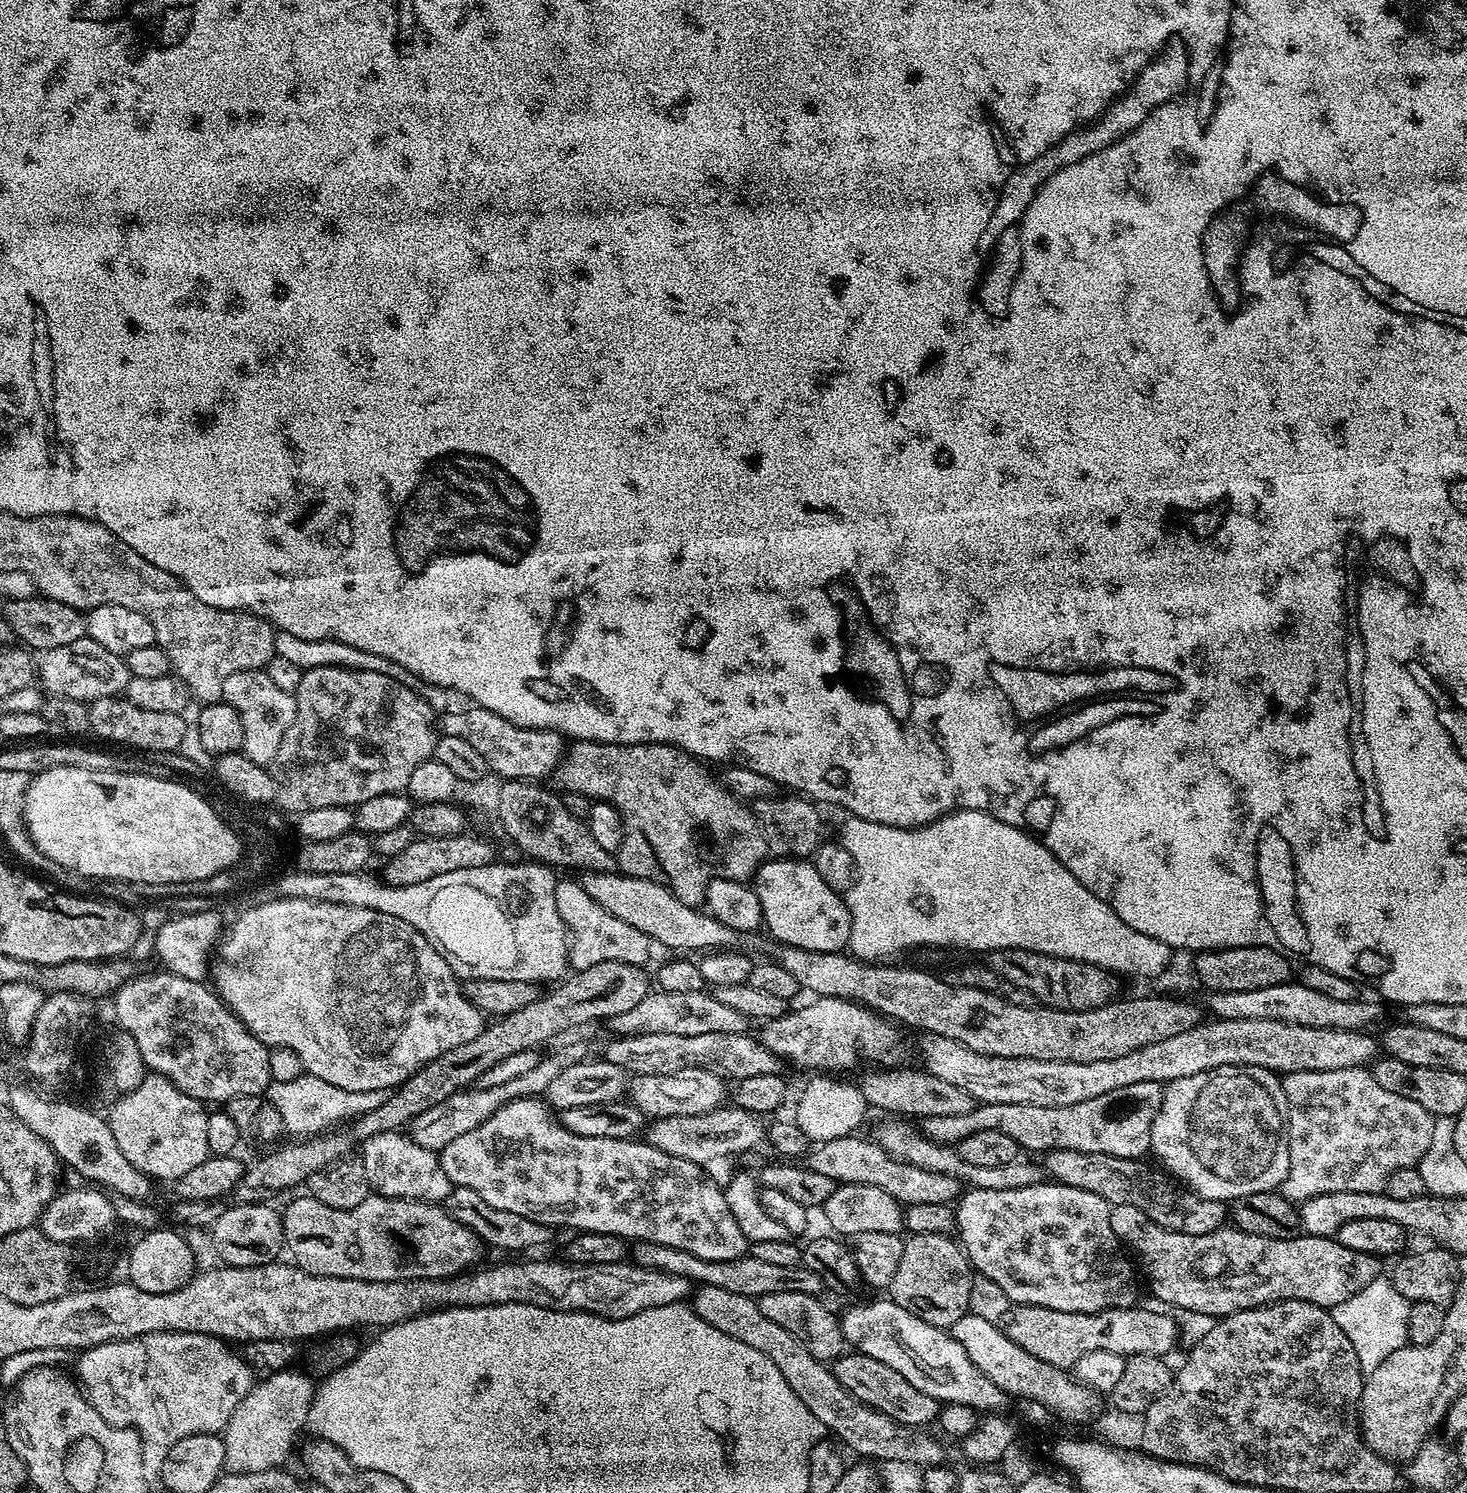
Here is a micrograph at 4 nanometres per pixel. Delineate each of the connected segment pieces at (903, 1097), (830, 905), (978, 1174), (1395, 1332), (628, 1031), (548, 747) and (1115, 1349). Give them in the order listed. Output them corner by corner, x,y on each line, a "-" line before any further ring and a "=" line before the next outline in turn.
909,1066
895,1068
881,1067
879,1070
868,1070
858,1087
873,1109
881,1108
884,1112
893,1112
896,1116
920,1116
921,1121
930,1118
946,1118
950,1114
970,1114
978,1101
970,1094
958,1090
951,1082
942,1082
942,1078
931,1076
927,1070
915,1072
=
769,859
760,865
760,871
754,877
754,887
758,902
762,902
763,927
769,928
773,938
781,940
781,945
819,952
848,948
852,919
845,897
822,882
822,874
818,874
815,863
807,859
=
880,1124
876,1128
874,1140
888,1153
906,1163
914,1164
928,1171
936,1171
938,1174
955,1176
961,1182
967,1182
973,1188
985,1188
986,1190
1018,1190
1022,1186
1045,1183
1046,1173
1039,1163
1027,1164
1024,1158
1010,1162
1010,1166
983,1167
970,1166
962,1162
962,1158
956,1153
955,1147
942,1146
936,1140
921,1134
919,1131
907,1132
896,1124
=
1381,1278
1370,1282
1370,1286
1366,1286
1366,1290
1358,1290
1358,1294
1354,1294
1354,1298
1331,1309
1334,1322
1338,1322
1338,1326
1342,1326
1342,1334
1346,1334
1346,1338
1350,1338
1350,1342
1354,1342
1360,1369
1365,1374
1382,1366
1382,1362
1386,1362
1386,1358
1390,1358
1390,1354
1394,1354
1394,1350
1408,1344
1406,1318
1409,1303
1407,1298
1398,1294
1391,1279
=
649,990
642,1002
630,1006
622,1014
614,1014
606,1021
606,1027
617,1037
642,1034
718,1034
719,1032
743,1032
746,1019
738,1010
718,1002
711,991
685,990
679,994
=
468,706
465,712
448,712
439,717
438,728
443,735
462,738
469,746
474,746
489,769
504,780
543,781
543,776
551,777
555,773
566,755
566,740
559,732
548,728
519,728
485,708
=
979,1274
972,1277
970,1312
998,1326
1014,1343
1034,1354
1034,1358
1065,1370
1075,1369
1078,1358
1082,1358
1082,1354
1091,1354
1093,1350
1110,1350
1110,1354
1125,1358
1134,1354
1167,1357
1168,1351
1178,1344
1176,1322
1169,1314
1154,1314
1146,1306
1111,1308
1101,1312
1063,1312
1042,1306
1013,1304
998,1282

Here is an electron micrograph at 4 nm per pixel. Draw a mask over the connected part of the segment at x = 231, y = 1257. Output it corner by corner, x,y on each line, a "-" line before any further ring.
268,1202
233,1203
231,1207
221,1211
218,1222
210,1229
212,1244
224,1259
221,1261
229,1268
249,1268
279,1261
286,1248
281,1213
277,1209
275,1212

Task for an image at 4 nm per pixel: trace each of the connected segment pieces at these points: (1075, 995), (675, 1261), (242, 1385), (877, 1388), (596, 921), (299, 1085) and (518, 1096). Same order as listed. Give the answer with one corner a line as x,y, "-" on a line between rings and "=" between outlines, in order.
995,948
987,953
986,963
1005,985
1013,984
1022,986
1022,990
1030,990
1030,994
1034,994
1041,1005
1049,1008
1075,1012
1094,1010
1104,1004
1111,1004
1118,996
1117,977
1093,964
1083,964
1077,960
1067,960
1021,948
=
640,1242
633,1248
636,1249
630,1252
631,1259
643,1268
662,1270
666,1274
678,1274
686,1277
693,1285
718,1286
718,1290
730,1290
730,1294
759,1298
762,1294
778,1294
782,1290
811,1296
820,1296
825,1291
825,1286
818,1278
818,1274
814,1274
806,1267
777,1266
777,1264
754,1258
750,1254
726,1262
716,1262
698,1258
698,1254
690,1254
688,1250
678,1250
674,1246
=
151,1332
145,1336
135,1336
129,1340
111,1340
93,1348
83,1349
77,1355
80,1357
76,1360
76,1372
74,1371
74,1376
84,1395
88,1397
88,1401
96,1407
96,1413
106,1423
117,1428
135,1428
140,1433
141,1441
147,1442
149,1445
152,1443
167,1446
194,1434
223,1433
224,1427
230,1422
231,1415
234,1414
234,1410
246,1398
246,1394
251,1390
254,1383
254,1375
252,1376
251,1370
248,1369
247,1362
232,1348
235,1347
229,1341
222,1340
218,1336
207,1336
201,1332
=
848,1350
839,1360
831,1361
830,1367
838,1382
842,1382
842,1386
851,1396
868,1404
874,1411
886,1414
895,1424
908,1430
924,1430
927,1429
924,1428
927,1424
937,1423
941,1401
930,1398
930,1394
922,1394
922,1390
906,1382
906,1378
902,1378
898,1370
886,1366
886,1362
878,1362
878,1358
=
561,879
556,886
554,902
558,906
558,914
562,922
568,927
570,937
570,964
579,970
598,966
598,962
626,962
627,964
647,965
648,955
654,949
653,941
649,940
642,930
634,930
622,918
614,918
610,910
602,910
590,894
581,887
577,879
=
305,1073
292,1082
271,1082
265,1092
265,1099
274,1105
275,1109
283,1115
284,1127
291,1134
297,1136
312,1136
329,1129
339,1122
355,1119
370,1110
376,1110
392,1097
393,1091
370,1090
348,1091
340,1087
323,1082
317,1076
=
568,1044
554,1056
545,1055
538,1067
530,1070
530,1074
510,1078
510,1082
502,1082
502,1086
490,1086
489,1088
471,1086
458,1094
450,1094
450,1098
438,1102
438,1106
425,1110
424,1113
418,1114
411,1120
411,1138
414,1142
418,1142
418,1146
426,1146
431,1152
439,1153
440,1149
450,1146
454,1138
462,1138
462,1134
470,1134
470,1130
482,1126
482,1122
486,1122
486,1118
495,1114
502,1105
509,1104
512,1100
521,1100
533,1094
543,1093
546,1088
545,1082
551,1080
553,1074
561,1072
566,1066
579,1064
585,1059
585,1056
586,1052
582,1045

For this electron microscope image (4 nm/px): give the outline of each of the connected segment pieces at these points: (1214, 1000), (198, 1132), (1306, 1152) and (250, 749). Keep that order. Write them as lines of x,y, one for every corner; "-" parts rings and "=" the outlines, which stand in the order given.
1289,982
1278,986
1269,986
1263,990
1238,990
1237,992
1208,992
1208,1008
1218,1020
1269,1020
1286,1022
1290,1026
1310,1026
1318,1030
1346,1030
1363,1032
1366,1025
1372,1024
1380,1016
1376,1004
1367,1004
1363,998
1350,1002
1337,1002
1318,990
1310,990
1305,984
=
155,1074
145,1075
142,1083
134,1090
123,1093
120,1100
112,1108
112,1113
107,1113
106,1119
110,1130
114,1134
114,1142
118,1142
118,1150
126,1154
126,1162
138,1170
142,1170
153,1181
169,1180
175,1182
182,1178
182,1174
194,1170
194,1166
207,1160
210,1153
206,1146
206,1118
208,1112
201,1101
190,1098
174,1082
164,1076
=
1367,1067
1346,1070
1306,1070
1283,1073
1284,1093
1288,1103
1288,1145
1290,1170
1280,1184
1279,1195
1293,1202
1303,1202
1318,1194
1334,1194
1338,1190
1382,1192
1386,1178
1394,1170
1414,1168
1430,1150
1434,1138
1434,1118
1418,1102
1393,1094
1378,1082
=
238,670
226,678
222,685
222,701
234,706
242,718
242,751
250,762
271,765
274,754
278,754
278,745
282,743
282,734
290,730
290,722
296,717
296,698
293,693
280,689
269,678
267,671

